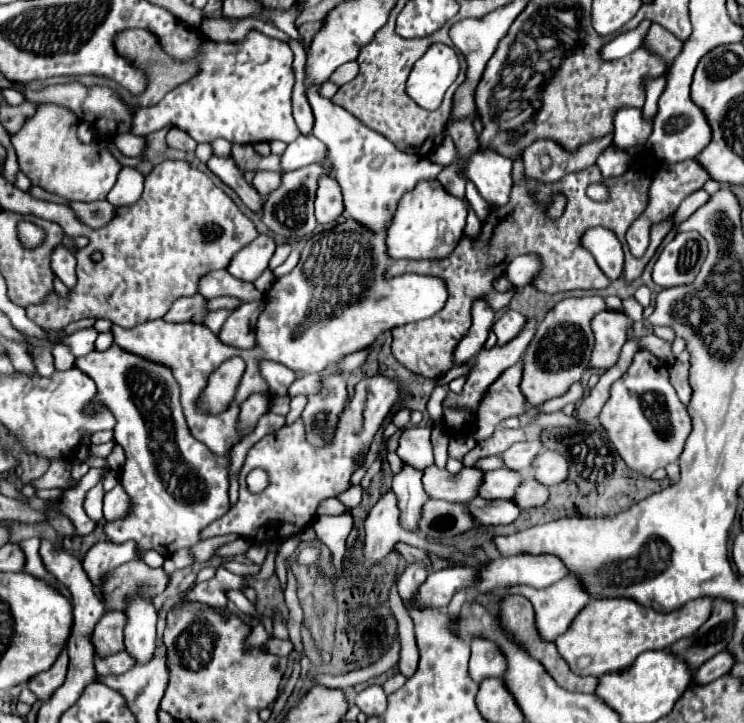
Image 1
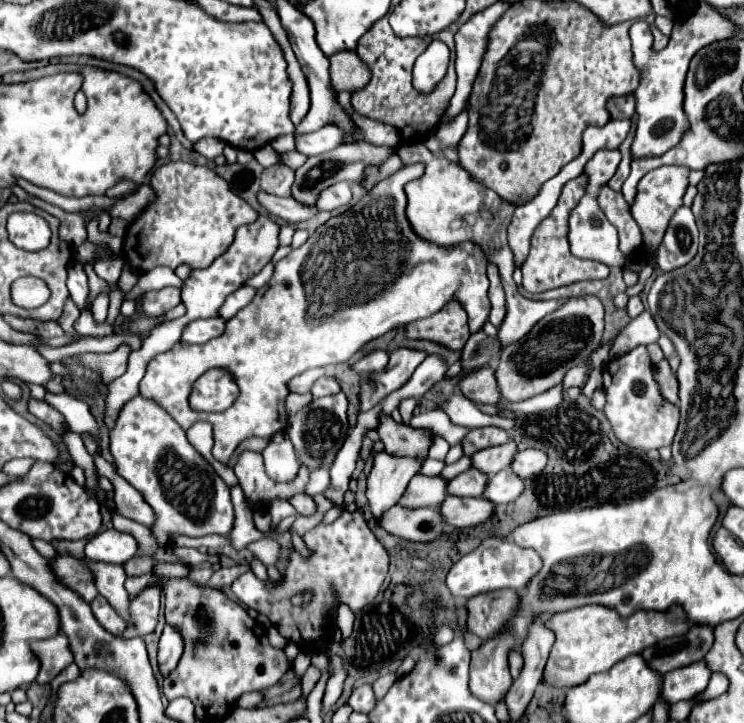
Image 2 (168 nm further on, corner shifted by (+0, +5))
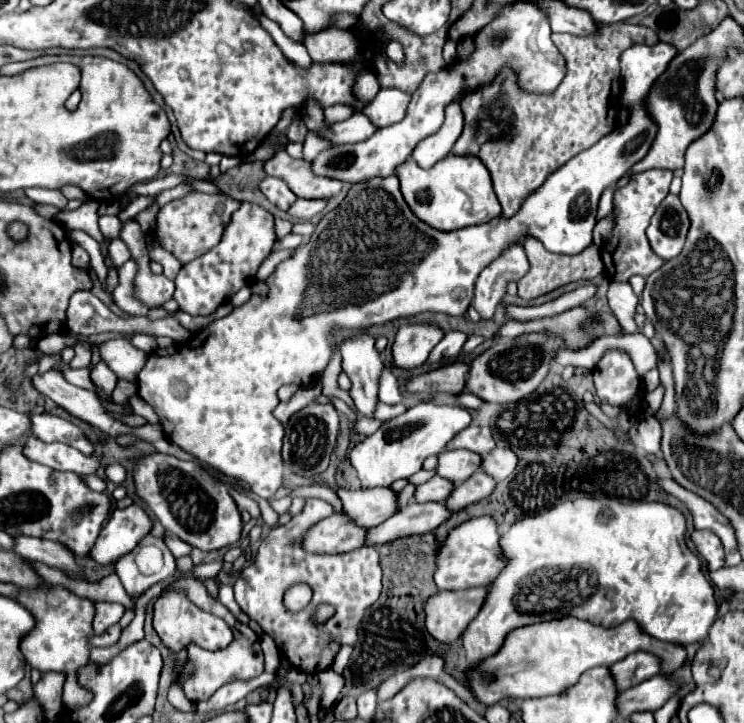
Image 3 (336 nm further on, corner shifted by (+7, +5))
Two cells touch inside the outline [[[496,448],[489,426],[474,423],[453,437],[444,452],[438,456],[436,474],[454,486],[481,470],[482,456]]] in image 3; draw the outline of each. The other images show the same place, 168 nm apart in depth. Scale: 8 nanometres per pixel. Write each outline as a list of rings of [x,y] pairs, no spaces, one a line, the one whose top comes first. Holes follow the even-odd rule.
[[[472,423],[453,437],[446,450],[466,449],[483,456],[494,448],[496,448],[496,443],[489,426],[478,426]]]
[[[466,449],[445,450],[438,456],[436,474],[454,486],[481,470],[482,456]]]

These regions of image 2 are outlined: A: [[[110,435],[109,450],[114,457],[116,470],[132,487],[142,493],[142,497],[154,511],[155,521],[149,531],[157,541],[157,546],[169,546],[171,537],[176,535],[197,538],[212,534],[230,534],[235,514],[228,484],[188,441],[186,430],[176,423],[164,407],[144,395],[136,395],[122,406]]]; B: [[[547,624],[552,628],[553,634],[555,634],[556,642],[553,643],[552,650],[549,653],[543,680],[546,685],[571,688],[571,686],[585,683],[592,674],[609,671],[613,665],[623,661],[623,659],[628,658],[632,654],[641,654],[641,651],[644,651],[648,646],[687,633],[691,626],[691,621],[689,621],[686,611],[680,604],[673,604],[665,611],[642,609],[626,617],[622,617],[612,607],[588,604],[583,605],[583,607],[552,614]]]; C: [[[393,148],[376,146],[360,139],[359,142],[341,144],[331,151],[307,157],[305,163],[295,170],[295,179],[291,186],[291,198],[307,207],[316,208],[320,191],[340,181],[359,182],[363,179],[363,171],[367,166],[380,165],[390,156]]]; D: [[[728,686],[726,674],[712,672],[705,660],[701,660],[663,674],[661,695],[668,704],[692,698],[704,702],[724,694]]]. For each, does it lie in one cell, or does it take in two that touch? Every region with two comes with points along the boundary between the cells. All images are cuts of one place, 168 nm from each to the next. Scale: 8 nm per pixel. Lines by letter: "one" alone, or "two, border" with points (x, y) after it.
A: one
B: one
C: one
D: two, border (713, 672), (705, 689), (694, 697)

